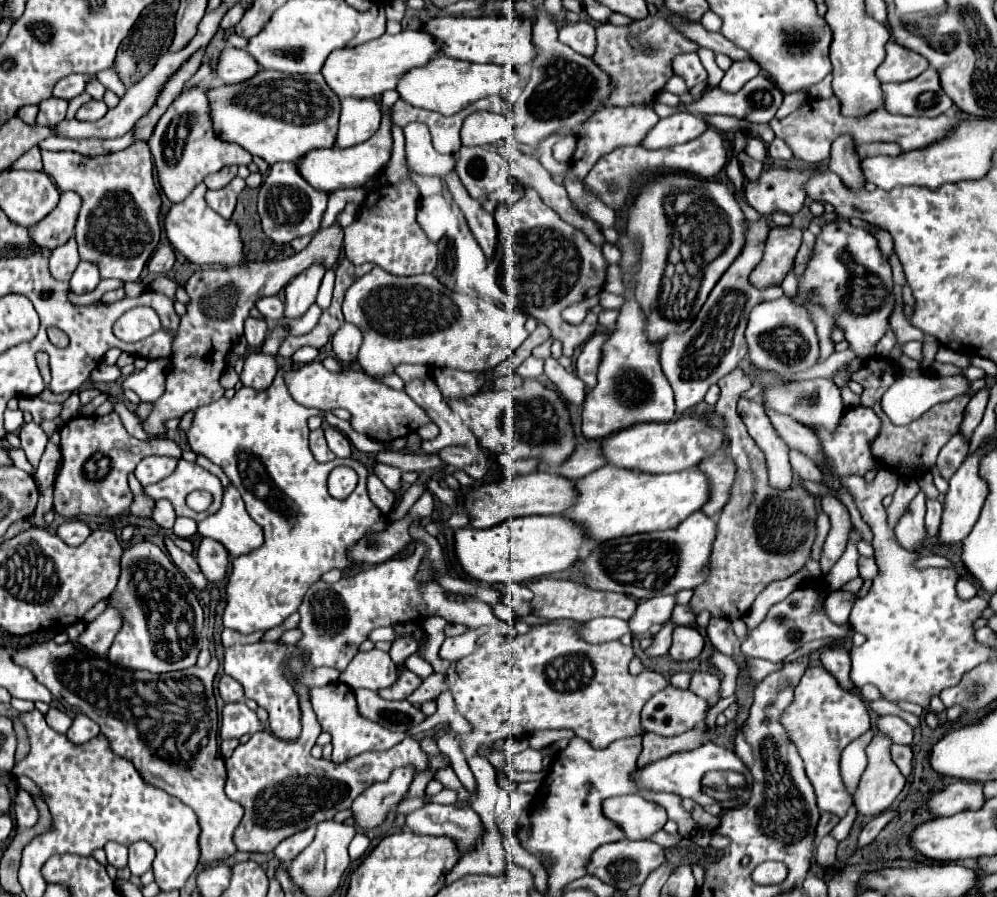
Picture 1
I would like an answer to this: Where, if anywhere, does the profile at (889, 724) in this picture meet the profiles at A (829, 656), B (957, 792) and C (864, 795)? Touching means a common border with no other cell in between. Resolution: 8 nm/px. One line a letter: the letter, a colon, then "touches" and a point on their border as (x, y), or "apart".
A: apart
B: apart
C: touches (887, 735)

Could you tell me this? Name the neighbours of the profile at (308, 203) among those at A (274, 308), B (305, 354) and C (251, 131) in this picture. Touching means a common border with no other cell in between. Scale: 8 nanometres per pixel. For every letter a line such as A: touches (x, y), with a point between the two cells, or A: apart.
A: apart
B: apart
C: touches (281, 161)

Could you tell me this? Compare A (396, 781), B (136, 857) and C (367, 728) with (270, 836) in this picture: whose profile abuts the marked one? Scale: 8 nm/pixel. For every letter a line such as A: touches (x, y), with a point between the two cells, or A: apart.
A: touches (383, 780)
B: apart
C: touches (368, 751)

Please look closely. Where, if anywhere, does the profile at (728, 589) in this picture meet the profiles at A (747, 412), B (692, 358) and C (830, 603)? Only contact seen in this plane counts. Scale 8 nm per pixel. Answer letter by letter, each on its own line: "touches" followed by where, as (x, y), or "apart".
A: touches (760, 449)
B: touches (727, 373)
C: apart

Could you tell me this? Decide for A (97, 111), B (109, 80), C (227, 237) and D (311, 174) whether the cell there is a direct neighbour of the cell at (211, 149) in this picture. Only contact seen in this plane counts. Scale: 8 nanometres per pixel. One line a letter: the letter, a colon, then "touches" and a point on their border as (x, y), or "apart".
A: apart
B: apart
C: touches (188, 194)
D: apart

